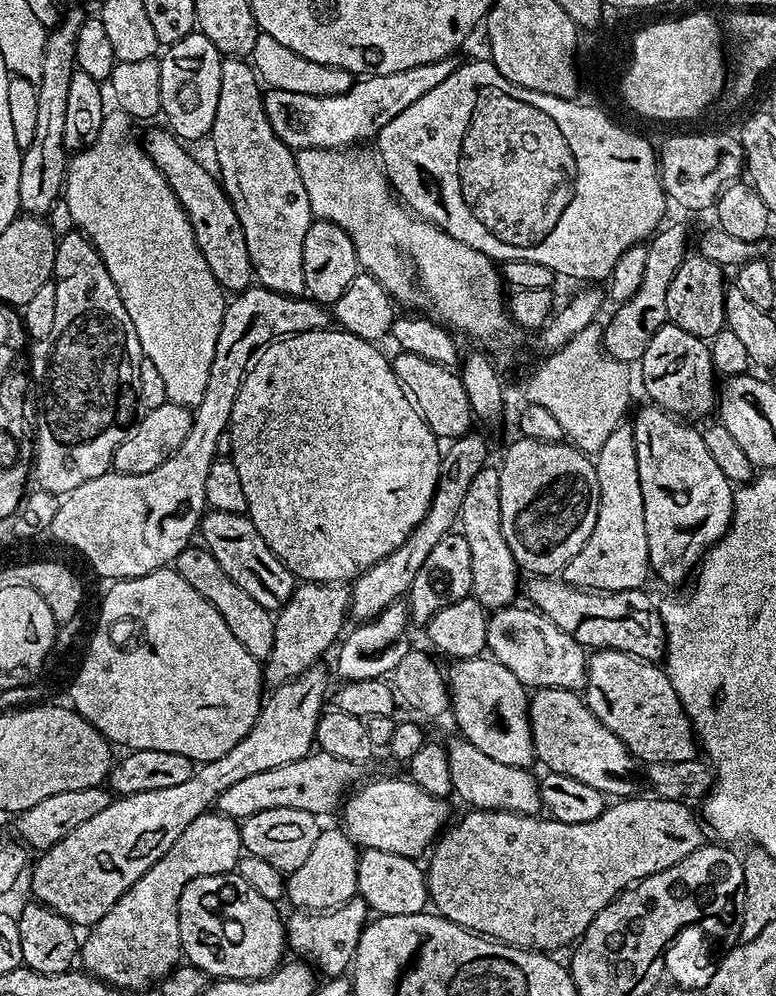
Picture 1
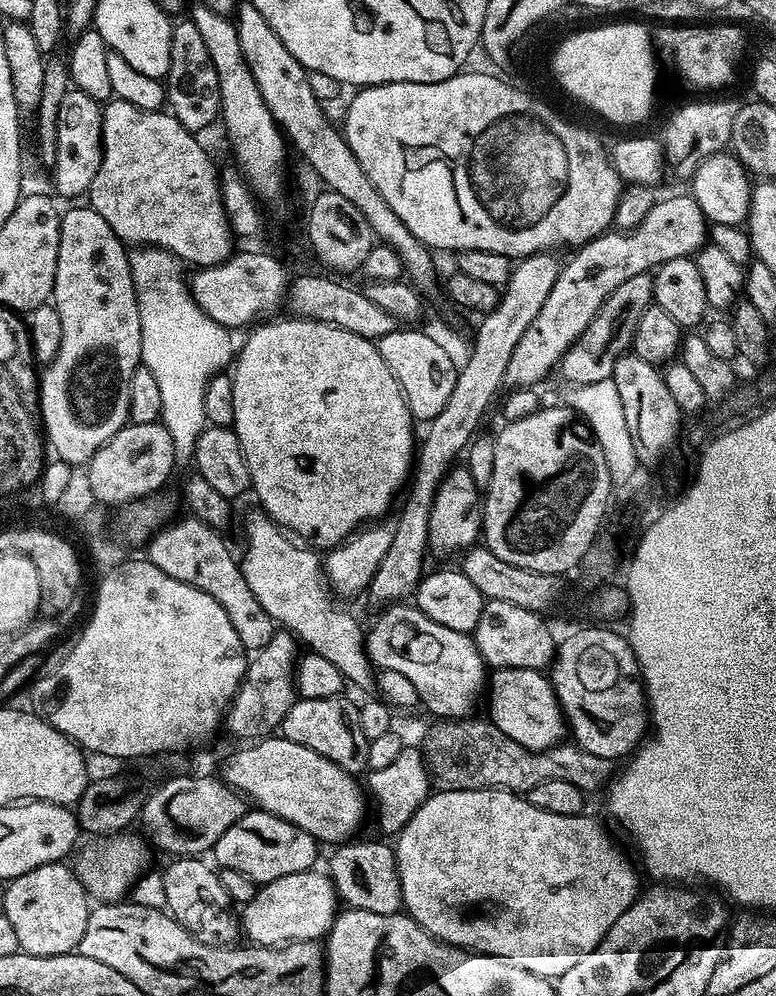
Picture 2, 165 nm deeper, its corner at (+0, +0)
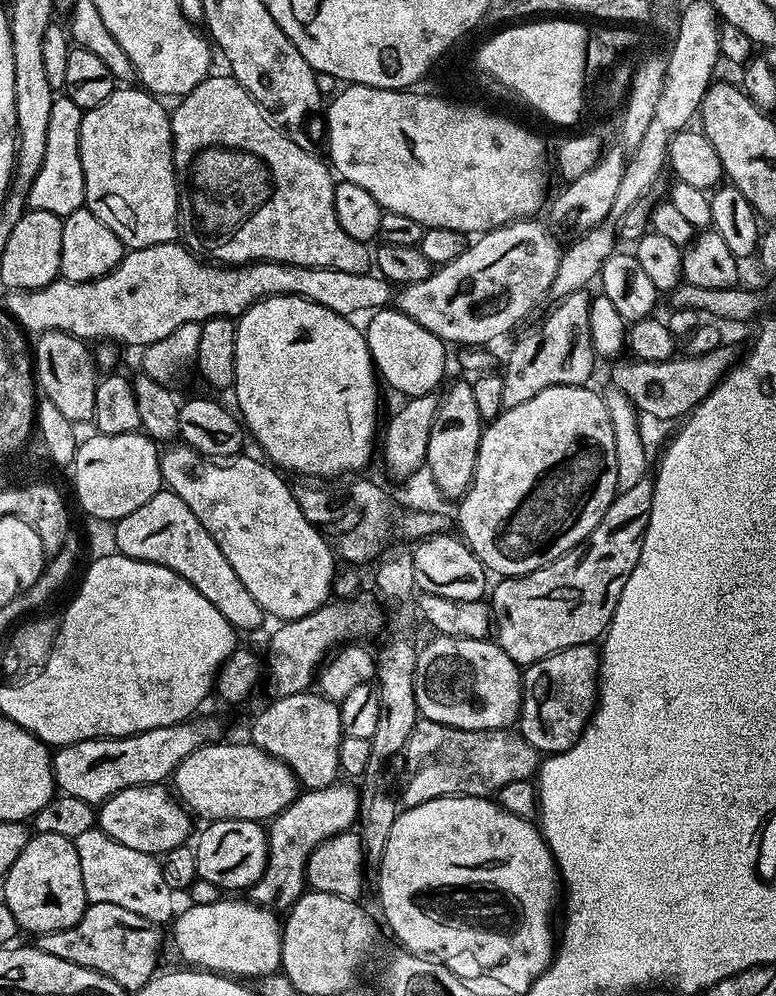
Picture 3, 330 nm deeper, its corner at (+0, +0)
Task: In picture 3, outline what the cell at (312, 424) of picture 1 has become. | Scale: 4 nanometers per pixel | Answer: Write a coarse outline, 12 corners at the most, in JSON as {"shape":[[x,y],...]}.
{"shape":[[305,296],[236,324],[236,404],[277,469],[371,462],[365,333]]}

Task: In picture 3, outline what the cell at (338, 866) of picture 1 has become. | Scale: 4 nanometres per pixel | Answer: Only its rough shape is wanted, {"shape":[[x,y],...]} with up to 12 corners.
{"shape":[[221,898],[171,921],[185,965],[229,978],[281,967],[272,908]]}

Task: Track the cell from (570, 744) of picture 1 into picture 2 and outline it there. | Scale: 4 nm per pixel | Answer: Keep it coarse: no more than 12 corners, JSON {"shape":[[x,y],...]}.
{"shape":[[498,668],[487,719],[541,752],[566,736],[564,709],[539,668]]}

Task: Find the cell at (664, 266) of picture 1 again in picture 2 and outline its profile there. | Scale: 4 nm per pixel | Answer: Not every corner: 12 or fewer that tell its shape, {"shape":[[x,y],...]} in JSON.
{"shape":[[654,279],[608,295],[558,372],[579,386],[612,379],[653,307]]}

